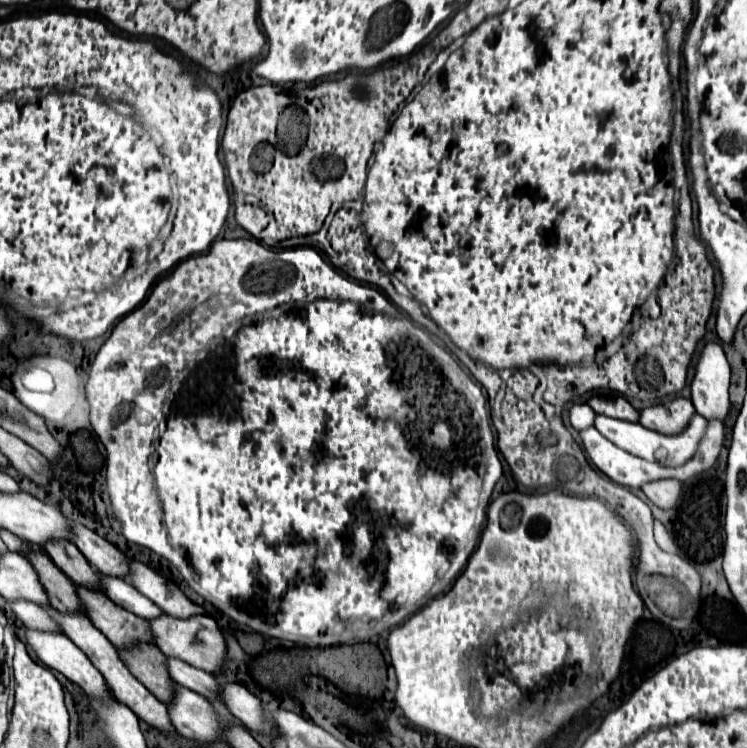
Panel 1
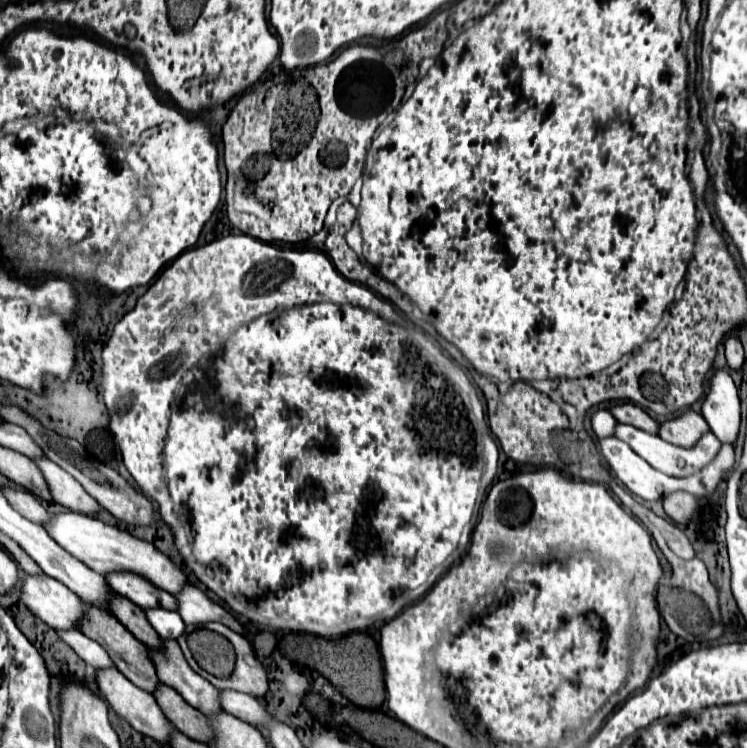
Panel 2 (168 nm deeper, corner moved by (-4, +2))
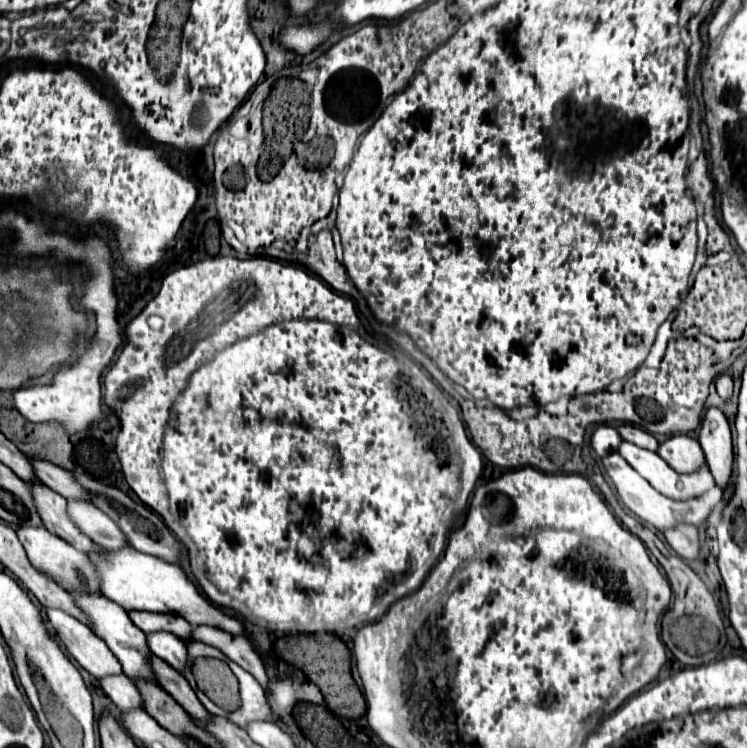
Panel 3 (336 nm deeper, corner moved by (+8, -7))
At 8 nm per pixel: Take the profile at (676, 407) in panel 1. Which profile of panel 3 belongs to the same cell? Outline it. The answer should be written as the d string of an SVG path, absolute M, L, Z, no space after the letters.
M672 435L660 445L658 453L678 473L698 471L706 463L700 443L688 435Z

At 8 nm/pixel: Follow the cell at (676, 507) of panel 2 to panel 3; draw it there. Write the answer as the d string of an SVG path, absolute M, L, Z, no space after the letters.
M680 525L674 527L672 531L664 533L666 541L674 549L676 555L680 555L684 561L694 561L700 555L700 541L698 541L698 529Z

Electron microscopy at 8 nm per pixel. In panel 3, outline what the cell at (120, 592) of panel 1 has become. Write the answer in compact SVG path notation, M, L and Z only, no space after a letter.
M160 631L160 633L148 635L148 645L158 659L166 661L178 673L184 673L188 665L188 651L186 651L186 645L180 643L180 639L174 639L174 635Z

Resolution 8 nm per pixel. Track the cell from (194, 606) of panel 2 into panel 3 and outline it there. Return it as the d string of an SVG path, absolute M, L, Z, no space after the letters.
M200 625L200 627L196 627L196 639L220 649L230 661L234 661L236 665L246 669L250 675L254 675L256 681L264 687L264 691L268 689L270 679L266 675L264 663L244 637L232 637L228 633L222 633L220 629Z

